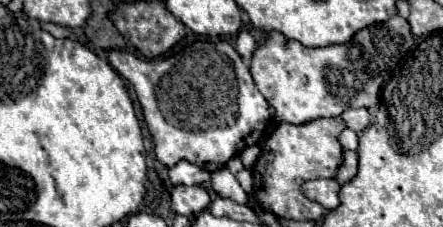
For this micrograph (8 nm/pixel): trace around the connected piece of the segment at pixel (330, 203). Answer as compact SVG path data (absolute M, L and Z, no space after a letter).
M314 179L314 181L306 181L302 187L302 193L310 199L310 201L316 201L320 203L324 209L332 211L340 205L340 199L338 199L338 181L336 179Z

